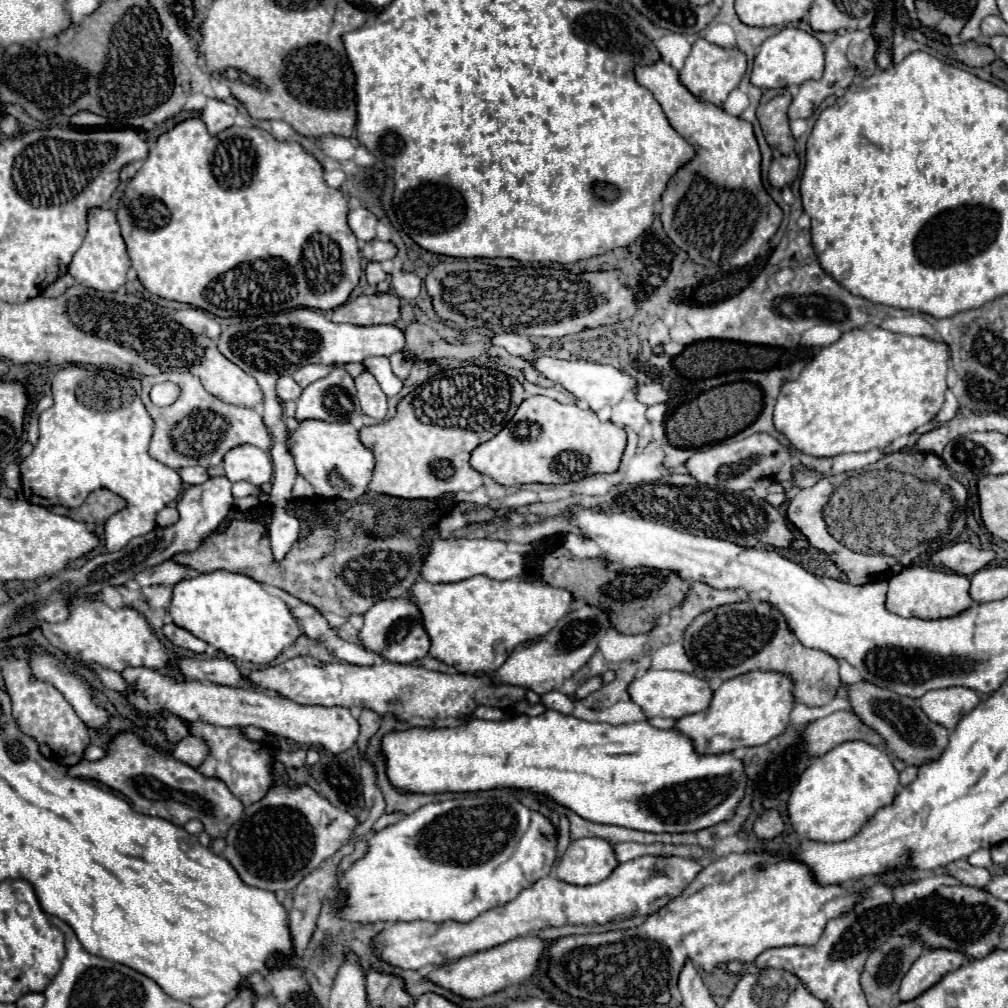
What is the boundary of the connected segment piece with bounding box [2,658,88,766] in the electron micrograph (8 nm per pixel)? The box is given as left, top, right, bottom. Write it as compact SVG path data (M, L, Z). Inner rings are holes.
M4 660L2 674L6 680L6 692L12 700L12 716L18 728L38 742L40 752L48 760L62 766L74 766L76 762L80 762L82 752L88 744L88 730L74 708L68 704L68 700L62 696L62 692L44 680L32 680L30 666L24 660Z

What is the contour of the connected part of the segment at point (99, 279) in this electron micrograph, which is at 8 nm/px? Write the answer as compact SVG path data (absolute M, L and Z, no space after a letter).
M90 208L88 210L88 234L84 244L74 254L68 272L74 276L78 284L88 288L96 288L102 292L114 292L126 282L126 272L130 268L130 258L126 252L126 244L120 234L120 224L116 220L116 212L110 208Z

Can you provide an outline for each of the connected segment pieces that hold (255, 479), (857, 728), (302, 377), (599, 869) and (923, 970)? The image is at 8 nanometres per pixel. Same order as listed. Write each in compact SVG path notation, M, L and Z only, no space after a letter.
M244 444L240 448L232 448L224 456L224 472L230 482L246 480L254 486L262 486L272 480L272 462L264 450Z
M852 710L834 712L808 724L804 732L804 742L810 756L824 756L838 744L846 740L864 740L872 746L884 746L884 738L870 726L866 726Z
M306 364L306 366L298 368L298 370L292 374L292 378L294 378L294 382L296 382L300 388L306 388L308 384L312 384L312 382L316 382L316 380L328 376L334 368L342 368L342 366L330 366L330 364L328 364L328 366L324 366L324 364Z
M578 838L570 842L558 864L558 878L568 884L598 884L618 866L614 846L604 838Z
M928 948L922 956L912 964L908 976L904 976L898 992L898 1000L914 1000L920 992L928 990L936 980L940 980L946 972L952 972L968 962L968 956L956 950L946 948Z

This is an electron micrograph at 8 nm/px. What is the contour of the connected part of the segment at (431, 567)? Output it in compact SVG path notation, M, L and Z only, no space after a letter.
M434 538L432 548L422 566L422 578L428 582L460 582L478 574L484 574L492 580L508 580L522 576L526 568L526 558L520 552L508 550L502 540L468 540L468 538Z

